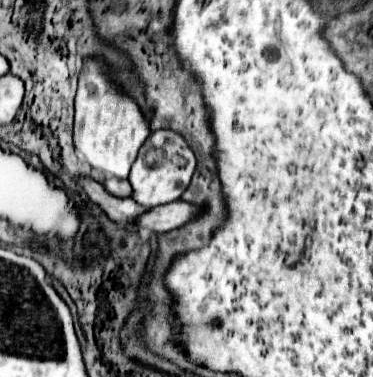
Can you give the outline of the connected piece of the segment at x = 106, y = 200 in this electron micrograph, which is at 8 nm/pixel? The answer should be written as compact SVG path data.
M80 179L82 187L88 191L88 197L98 203L106 215L112 219L112 221L118 221L122 225L132 225L140 213L144 213L146 209L142 209L134 199L120 199L120 197L114 197L114 195L108 195L108 191L104 191L104 187L92 179Z

